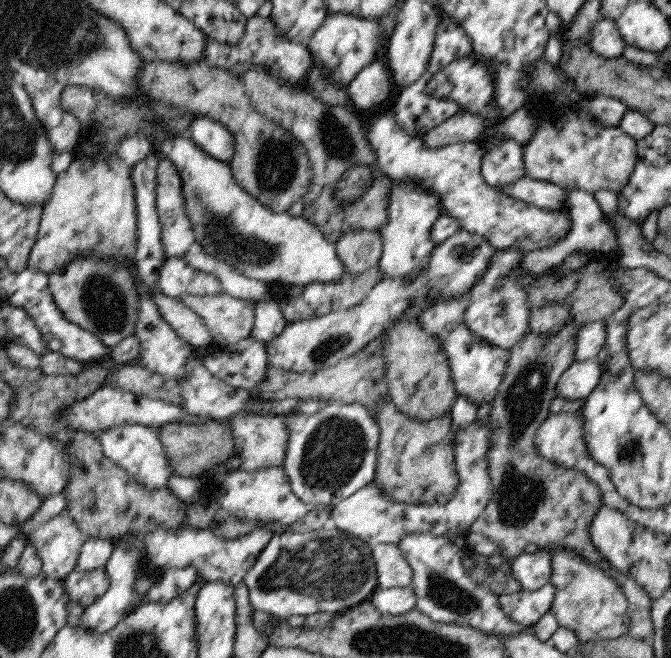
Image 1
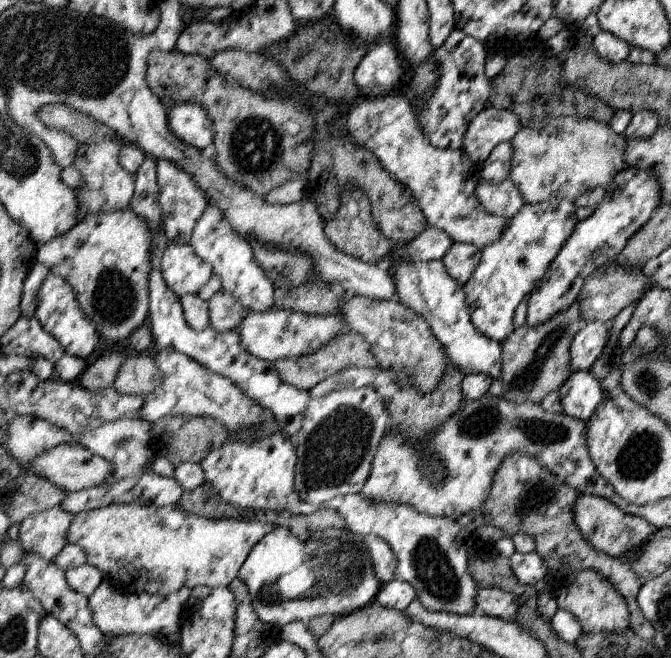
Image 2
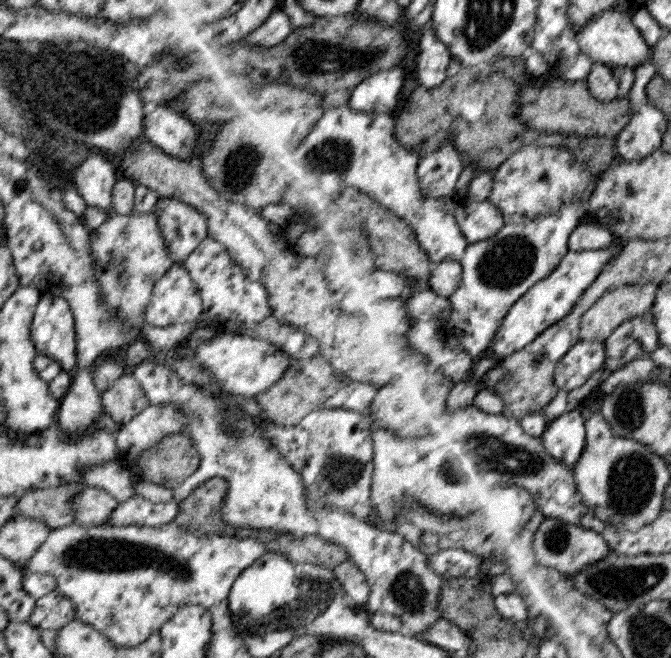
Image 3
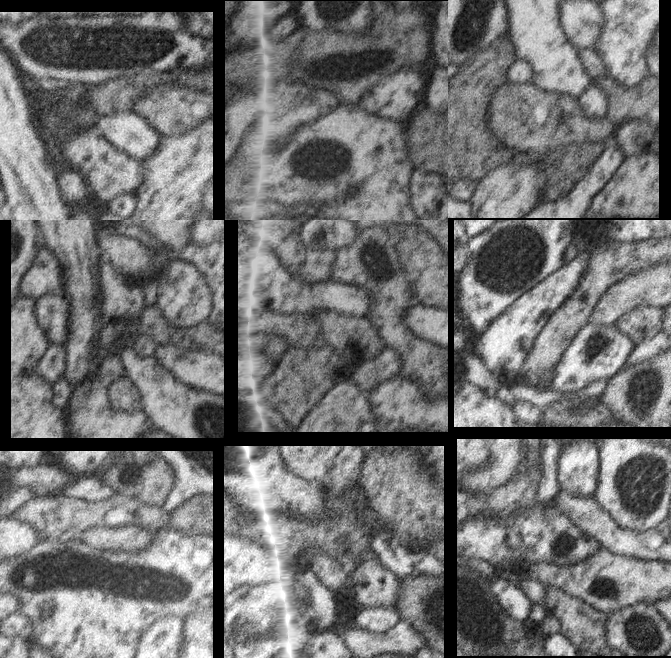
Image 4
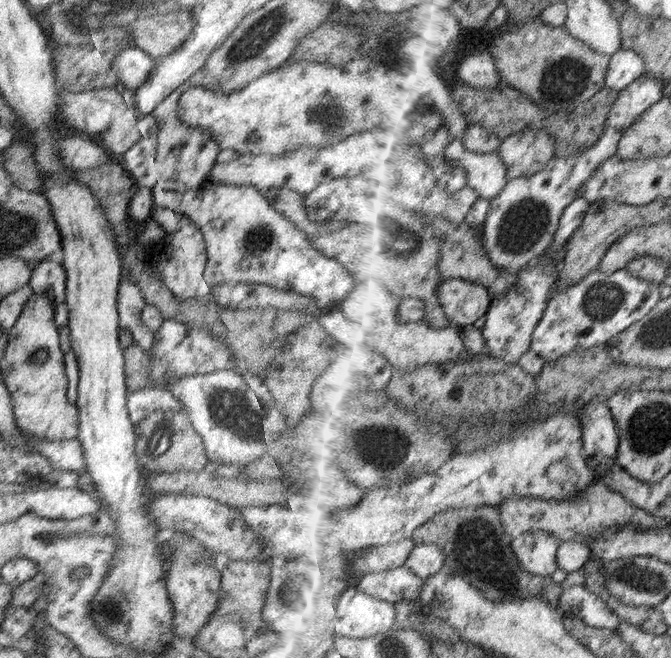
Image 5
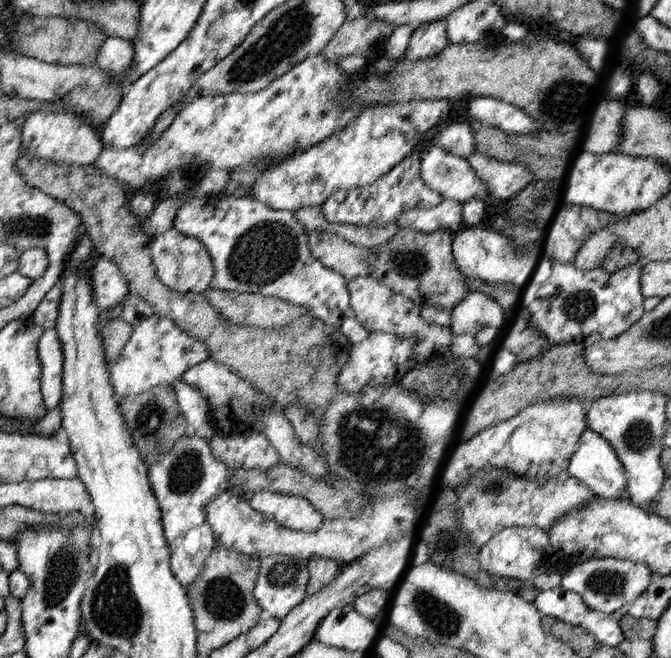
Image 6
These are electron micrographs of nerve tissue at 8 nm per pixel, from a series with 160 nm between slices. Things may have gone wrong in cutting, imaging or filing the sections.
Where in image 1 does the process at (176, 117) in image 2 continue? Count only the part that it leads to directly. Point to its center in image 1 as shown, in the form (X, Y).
(214, 138)

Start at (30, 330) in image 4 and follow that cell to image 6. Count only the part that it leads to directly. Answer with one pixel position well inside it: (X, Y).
(8, 376)

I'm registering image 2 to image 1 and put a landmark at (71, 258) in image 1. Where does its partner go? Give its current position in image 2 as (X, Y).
(78, 258)

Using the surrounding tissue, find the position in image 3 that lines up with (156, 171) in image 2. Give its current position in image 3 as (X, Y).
(153, 199)

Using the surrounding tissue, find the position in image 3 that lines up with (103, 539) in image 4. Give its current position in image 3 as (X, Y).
(119, 520)

